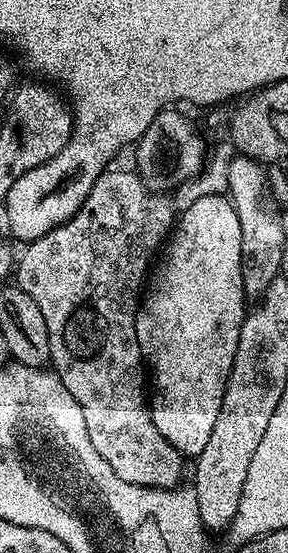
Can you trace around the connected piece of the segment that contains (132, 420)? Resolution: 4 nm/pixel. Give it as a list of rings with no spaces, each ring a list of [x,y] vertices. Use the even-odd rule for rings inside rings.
[[[108,170],[99,175],[89,198],[85,198],[81,210],[77,210],[77,214],[72,216],[66,224],[59,224],[41,238],[30,241],[24,247],[27,249],[24,250],[23,257],[20,260],[18,257],[17,260],[17,276],[19,272],[17,286],[21,290],[25,290],[29,294],[29,298],[33,298],[33,302],[37,302],[41,315],[45,317],[45,326],[49,330],[49,346],[51,347],[50,363],[53,365],[55,375],[65,386],[65,390],[69,390],[69,394],[73,394],[73,398],[77,398],[77,402],[81,406],[81,414],[85,414],[85,430],[89,430],[89,442],[93,442],[93,450],[97,450],[97,454],[101,454],[101,458],[105,458],[105,462],[109,462],[109,466],[113,466],[113,474],[117,474],[117,478],[121,478],[125,482],[133,482],[133,486],[177,488],[180,487],[182,481],[179,479],[183,476],[185,458],[173,446],[169,446],[169,442],[165,442],[165,438],[161,438],[161,430],[157,430],[157,426],[153,426],[149,396],[146,391],[143,393],[145,361],[143,351],[140,350],[137,342],[137,330],[135,329],[135,314],[139,311],[141,289],[148,279],[149,269],[152,267],[157,253],[164,247],[165,241],[170,237],[171,229],[175,227],[177,208],[171,205],[172,197],[170,195],[151,191],[150,188],[143,185],[143,177],[134,171],[131,171],[132,173],[115,171]]]

